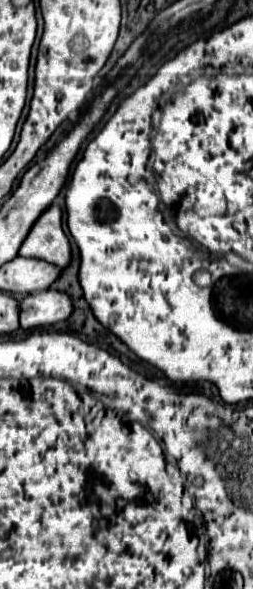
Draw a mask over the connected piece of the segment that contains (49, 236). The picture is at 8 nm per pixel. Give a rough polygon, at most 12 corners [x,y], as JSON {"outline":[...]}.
{"outline":[[51,204],[31,226],[19,256],[67,266],[69,240],[61,206]]}

